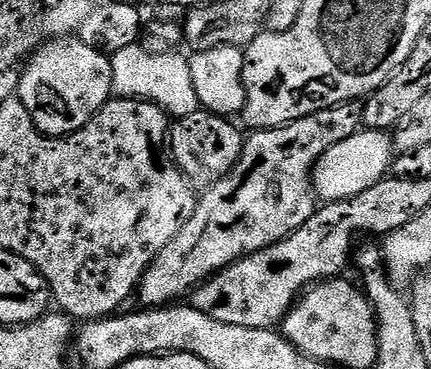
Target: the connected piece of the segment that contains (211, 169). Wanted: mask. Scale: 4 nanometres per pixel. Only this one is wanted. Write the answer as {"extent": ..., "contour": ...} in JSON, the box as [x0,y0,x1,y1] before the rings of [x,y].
{"extent":[171,109,246,188],"contour":[[[201,109],[186,117],[176,119],[171,124],[172,160],[178,164],[180,171],[188,178],[188,182],[192,184],[193,188],[211,187],[219,179],[226,177],[226,173],[230,173],[234,169],[238,157],[242,157],[246,135],[232,123],[235,122],[231,118]]]}

